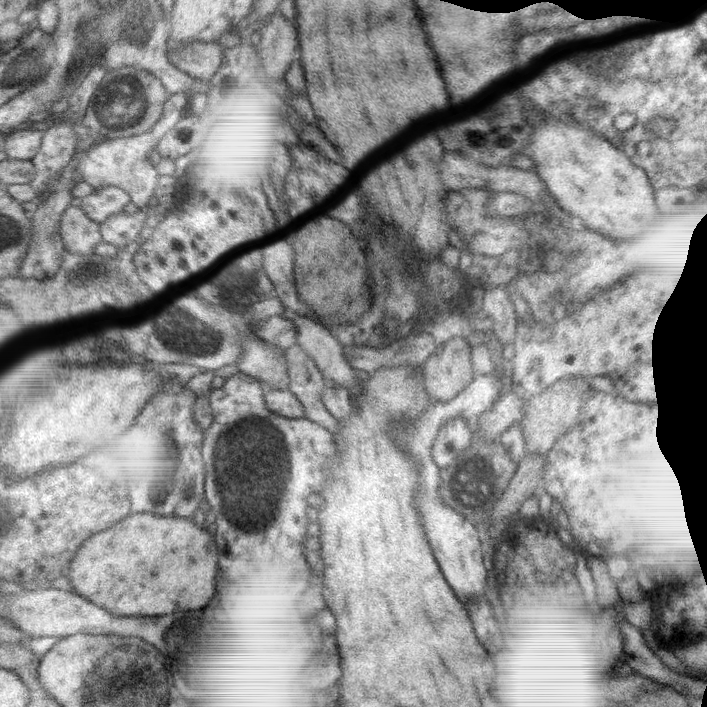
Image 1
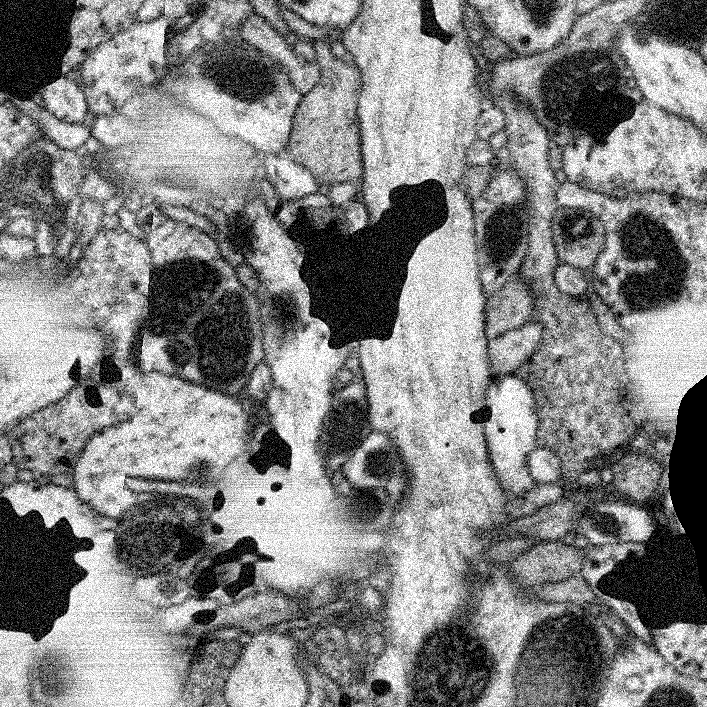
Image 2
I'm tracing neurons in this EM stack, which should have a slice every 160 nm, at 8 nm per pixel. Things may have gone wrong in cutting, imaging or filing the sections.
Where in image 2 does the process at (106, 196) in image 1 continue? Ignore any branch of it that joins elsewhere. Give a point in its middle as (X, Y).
(154, 6)

